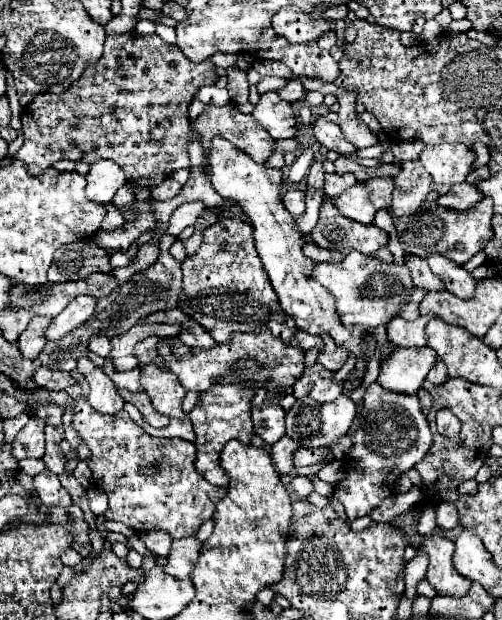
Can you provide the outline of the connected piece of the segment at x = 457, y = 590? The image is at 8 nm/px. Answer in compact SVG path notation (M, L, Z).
M430 533L422 539L420 551L424 551L430 559L426 579L436 589L438 595L464 597L470 589L470 581L462 579L452 565L454 543L440 533Z

